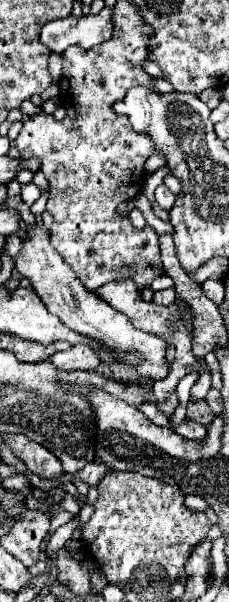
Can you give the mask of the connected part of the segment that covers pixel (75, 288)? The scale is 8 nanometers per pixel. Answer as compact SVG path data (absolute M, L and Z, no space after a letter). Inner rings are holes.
M28 226L26 234L28 234L28 240L22 244L20 256L16 256L16 270L34 284L36 294L40 296L44 306L54 316L58 316L64 326L92 340L100 340L104 348L110 348L110 352L116 352L116 356L120 356L120 352L140 352L144 356L144 364L140 364L140 368L134 368L138 376L144 376L150 380L164 380L170 374L170 364L166 360L168 344L158 336L136 330L122 312L114 310L110 304L100 300L94 292L84 288L84 284L80 284L72 268L68 268L62 256L52 248L48 228Z

